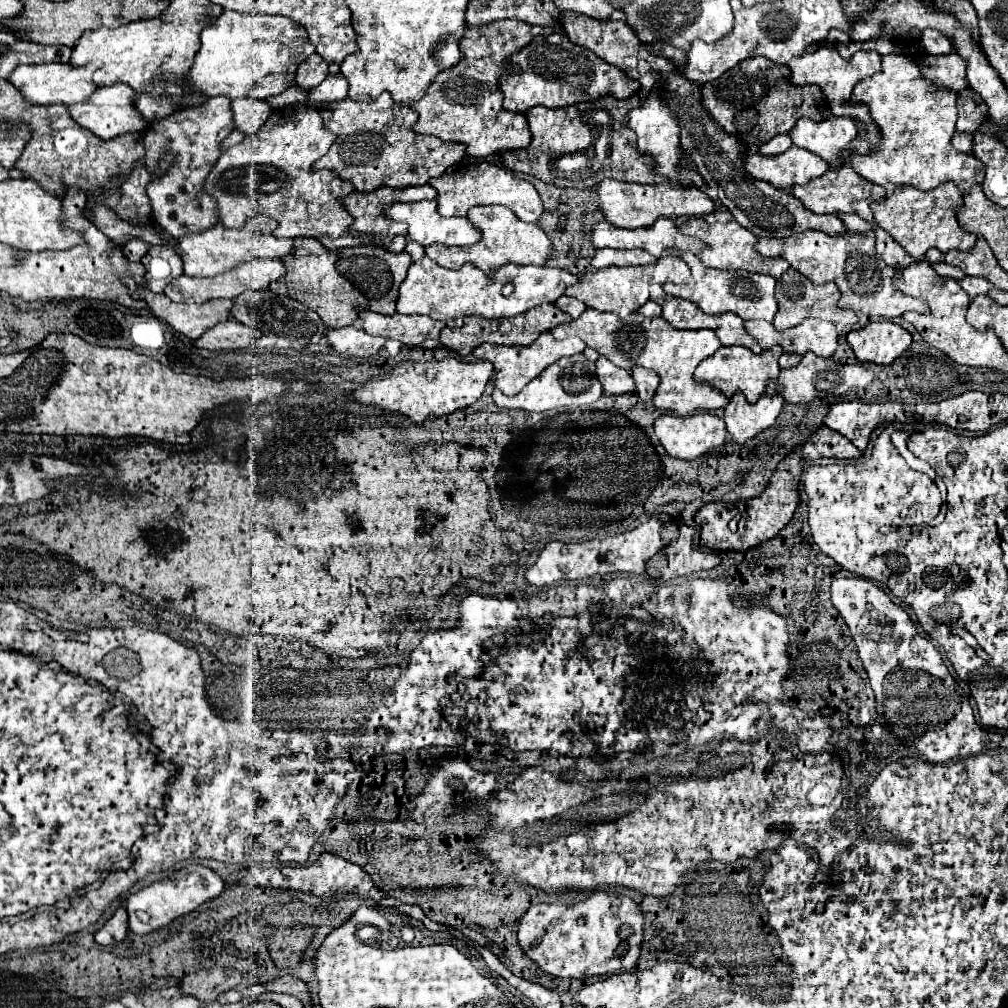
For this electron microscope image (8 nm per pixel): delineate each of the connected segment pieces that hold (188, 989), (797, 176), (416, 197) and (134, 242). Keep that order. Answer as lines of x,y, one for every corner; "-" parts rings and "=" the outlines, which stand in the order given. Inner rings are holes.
201,969
183,977
181,993
195,995
203,1003
211,1003
221,991
233,989
239,979
241,973
235,969
=
791,145
785,153
765,157
761,153
745,153
745,169
759,181
767,181
773,187
791,187
795,183
805,185
807,181
821,177
829,165
817,155
801,147
=
431,185
407,187
407,189
387,189
381,187
373,193
357,193
343,197
341,203
353,217
353,225
349,229
357,229
357,233
373,233
373,237
397,237
407,235
407,227
401,223
389,223
383,217
383,209
397,201
421,201
435,199
435,189
=
133,237
133,239
127,239
123,249
125,249
123,253
125,253
125,257
129,257
129,261
139,261
149,251
149,245
145,241

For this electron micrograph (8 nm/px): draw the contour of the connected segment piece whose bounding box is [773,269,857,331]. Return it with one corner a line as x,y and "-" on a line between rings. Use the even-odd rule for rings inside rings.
789,269
783,279
777,279
775,297
777,297
777,303
779,303
779,311
777,311
777,317
773,319
773,325
775,325
777,331
783,331
787,327
795,327
807,317
817,317
817,319
823,319
823,321
831,321
835,325
857,323
857,317
855,317
853,311
843,311
843,309
837,307
841,293
833,283
813,285
813,281
807,281
807,277
801,277
801,273
797,273
795,269

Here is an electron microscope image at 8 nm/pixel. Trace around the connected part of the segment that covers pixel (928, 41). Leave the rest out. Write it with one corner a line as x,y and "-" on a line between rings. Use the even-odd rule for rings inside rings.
925,29
921,35
921,45
931,55
945,55
951,51
951,41
943,33
937,33
937,29

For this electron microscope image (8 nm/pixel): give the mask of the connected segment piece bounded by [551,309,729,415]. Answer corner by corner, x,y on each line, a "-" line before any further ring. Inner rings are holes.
585,309
581,317
573,319
571,323
553,327
551,335
555,339
565,339
573,335
581,337
589,347
593,347
597,353
605,355
613,365
619,365
623,369
631,369
635,365
653,369
661,377
657,393
653,395
653,403
659,409
669,409
677,415
693,415
723,409
729,403
729,397
717,393
717,389
713,389
709,383
697,383
693,379
697,365
721,347
717,335
711,329
689,331
677,329
661,317
647,319
639,313
631,313
629,317
621,319
615,313
599,313
595,309

